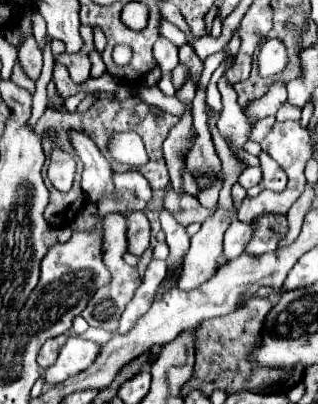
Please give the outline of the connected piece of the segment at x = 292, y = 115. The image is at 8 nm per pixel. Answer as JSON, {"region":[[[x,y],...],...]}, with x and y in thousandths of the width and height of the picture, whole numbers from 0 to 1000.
{"region":[[[893,250],[887,255],[887,265],[874,270],[874,280],[868,280],[868,295],[874,300],[899,300],[899,295],[943,295],[943,285],[950,285],[950,270],[943,265],[925,265],[925,260],[912,260],[906,250]]]}

